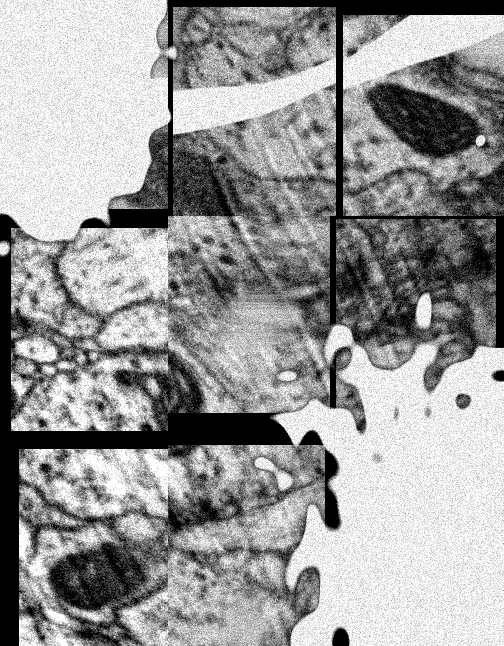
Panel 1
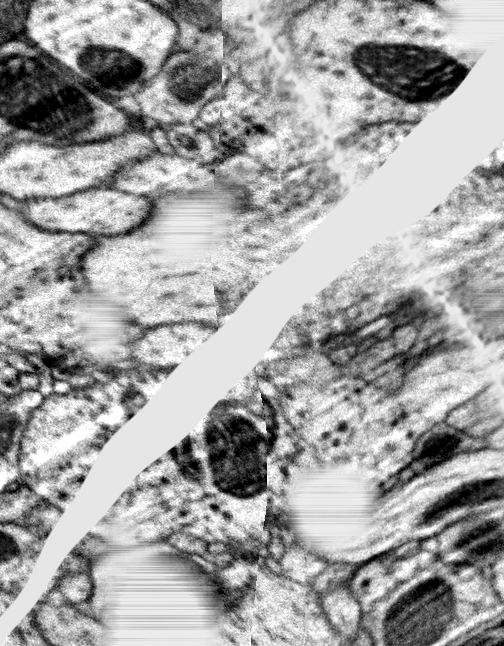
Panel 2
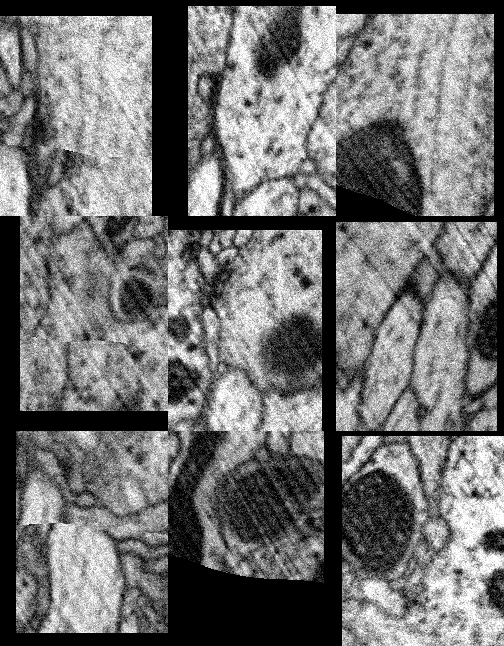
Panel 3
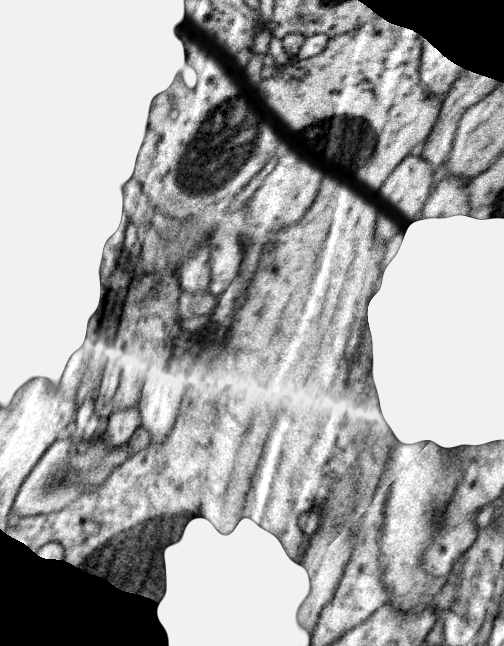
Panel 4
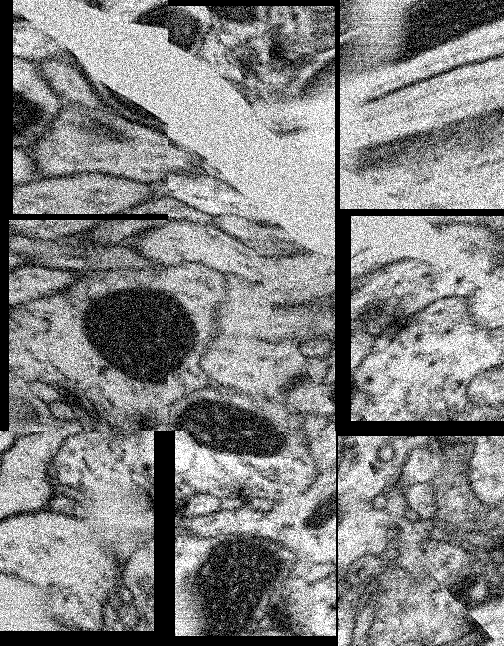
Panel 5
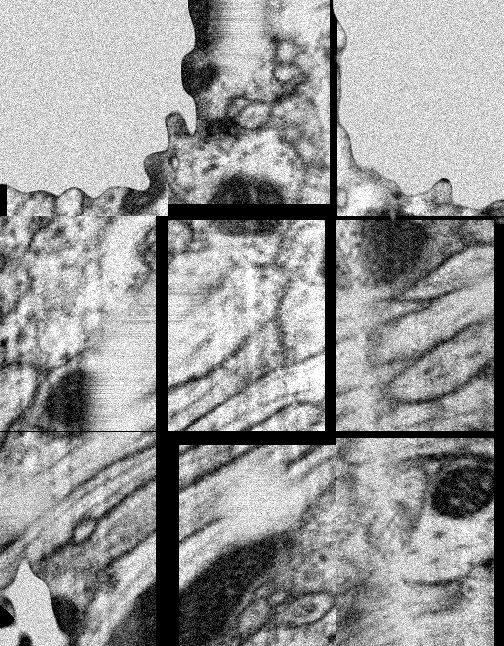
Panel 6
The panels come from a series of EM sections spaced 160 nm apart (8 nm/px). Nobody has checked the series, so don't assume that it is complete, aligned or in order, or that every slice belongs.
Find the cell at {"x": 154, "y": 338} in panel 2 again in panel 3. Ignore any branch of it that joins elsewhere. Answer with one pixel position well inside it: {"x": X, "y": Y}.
{"x": 234, "y": 408}

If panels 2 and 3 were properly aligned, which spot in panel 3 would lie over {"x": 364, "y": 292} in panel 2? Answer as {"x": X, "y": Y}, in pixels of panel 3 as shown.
{"x": 72, "y": 80}

